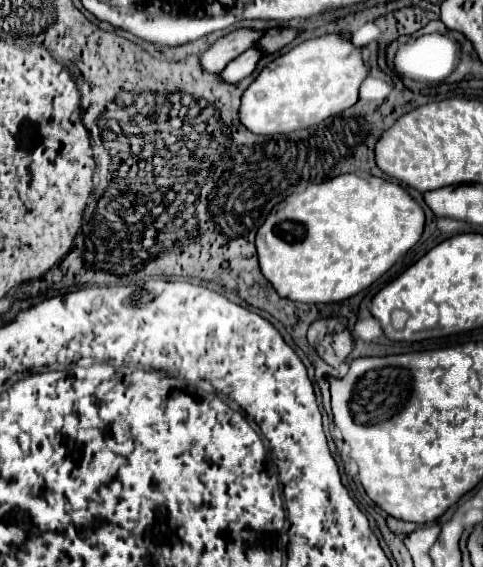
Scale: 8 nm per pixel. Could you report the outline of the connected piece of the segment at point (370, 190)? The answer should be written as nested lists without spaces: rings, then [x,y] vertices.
[[[343,174],[283,200],[257,232],[263,276],[279,296],[305,304],[347,300],[369,288],[421,238],[423,208],[391,180]]]

